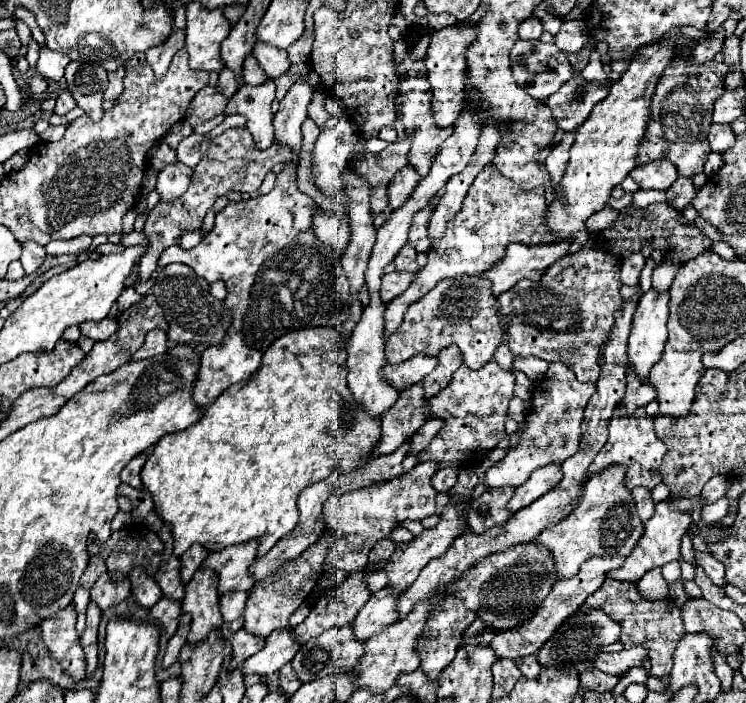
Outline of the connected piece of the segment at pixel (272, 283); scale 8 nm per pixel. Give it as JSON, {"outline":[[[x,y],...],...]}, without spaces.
{"outline":[[[298,160],[284,162],[284,170],[276,174],[276,186],[268,194],[244,202],[228,202],[226,208],[216,214],[214,228],[196,248],[182,250],[180,246],[170,246],[160,254],[160,266],[182,262],[192,270],[200,270],[200,278],[206,282],[222,280],[228,288],[224,304],[232,312],[232,326],[228,338],[220,346],[212,346],[202,352],[200,370],[192,386],[192,400],[198,408],[212,404],[228,386],[250,378],[252,372],[260,366],[264,346],[268,348],[282,334],[304,328],[304,322],[306,326],[334,326],[340,330],[342,322],[348,318],[348,306],[352,302],[348,290],[350,284],[344,276],[340,256],[334,254],[328,246],[320,244],[314,236],[314,200],[298,190],[296,172]]]}

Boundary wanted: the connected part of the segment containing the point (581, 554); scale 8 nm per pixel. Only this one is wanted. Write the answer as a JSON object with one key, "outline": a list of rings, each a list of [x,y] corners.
{"outline":[[[610,466],[610,470],[602,470],[602,474],[594,474],[582,488],[582,496],[578,504],[570,510],[566,518],[562,518],[552,528],[542,530],[534,540],[536,546],[544,546],[550,550],[554,560],[556,580],[566,580],[578,574],[584,560],[592,556],[600,558],[626,558],[636,546],[638,538],[644,532],[644,524],[636,514],[632,492],[624,488],[624,472],[626,466]]]}

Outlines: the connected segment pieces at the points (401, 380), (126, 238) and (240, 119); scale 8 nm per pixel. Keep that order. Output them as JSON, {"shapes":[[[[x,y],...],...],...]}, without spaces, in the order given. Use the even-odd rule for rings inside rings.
{"shapes":[[[[418,354],[418,356],[412,356],[410,360],[406,360],[398,366],[386,364],[382,368],[382,374],[384,374],[386,382],[390,382],[390,386],[402,390],[402,388],[408,388],[412,384],[418,384],[424,376],[428,376],[436,368],[436,364],[438,364],[438,358]]],[[[128,232],[128,234],[122,234],[122,240],[120,240],[122,246],[130,246],[130,244],[142,244],[148,249],[148,241],[143,232]]],[[[232,115],[225,117],[224,121],[215,127],[213,130],[211,130],[208,135],[214,139],[216,136],[219,136],[220,134],[224,133],[229,128],[234,127],[245,127],[247,123],[247,120],[244,116],[241,115]]]]}

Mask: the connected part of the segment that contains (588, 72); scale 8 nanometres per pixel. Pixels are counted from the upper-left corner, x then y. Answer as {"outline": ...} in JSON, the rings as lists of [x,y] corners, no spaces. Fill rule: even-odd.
{"outline":[[[592,48],[592,52],[590,52],[590,62],[588,62],[588,66],[584,68],[582,76],[584,76],[586,80],[594,80],[594,82],[600,82],[600,80],[602,80],[602,84],[604,84],[604,82],[612,82],[612,80],[608,78],[608,74],[604,72],[602,56],[598,54],[596,48]]]}

